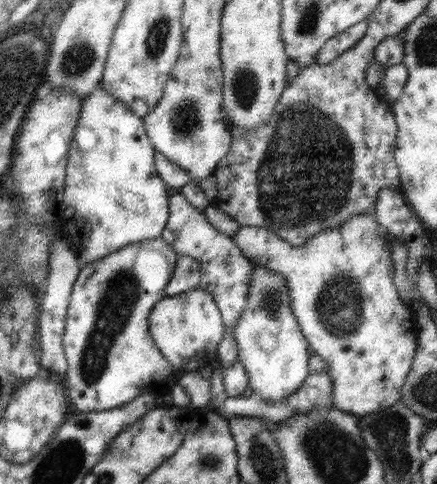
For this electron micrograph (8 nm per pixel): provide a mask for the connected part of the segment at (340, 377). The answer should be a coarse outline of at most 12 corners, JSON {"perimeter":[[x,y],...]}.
{"perimeter":[[367,213],[297,248],[232,239],[286,278],[334,406],[401,401],[420,321]]}

